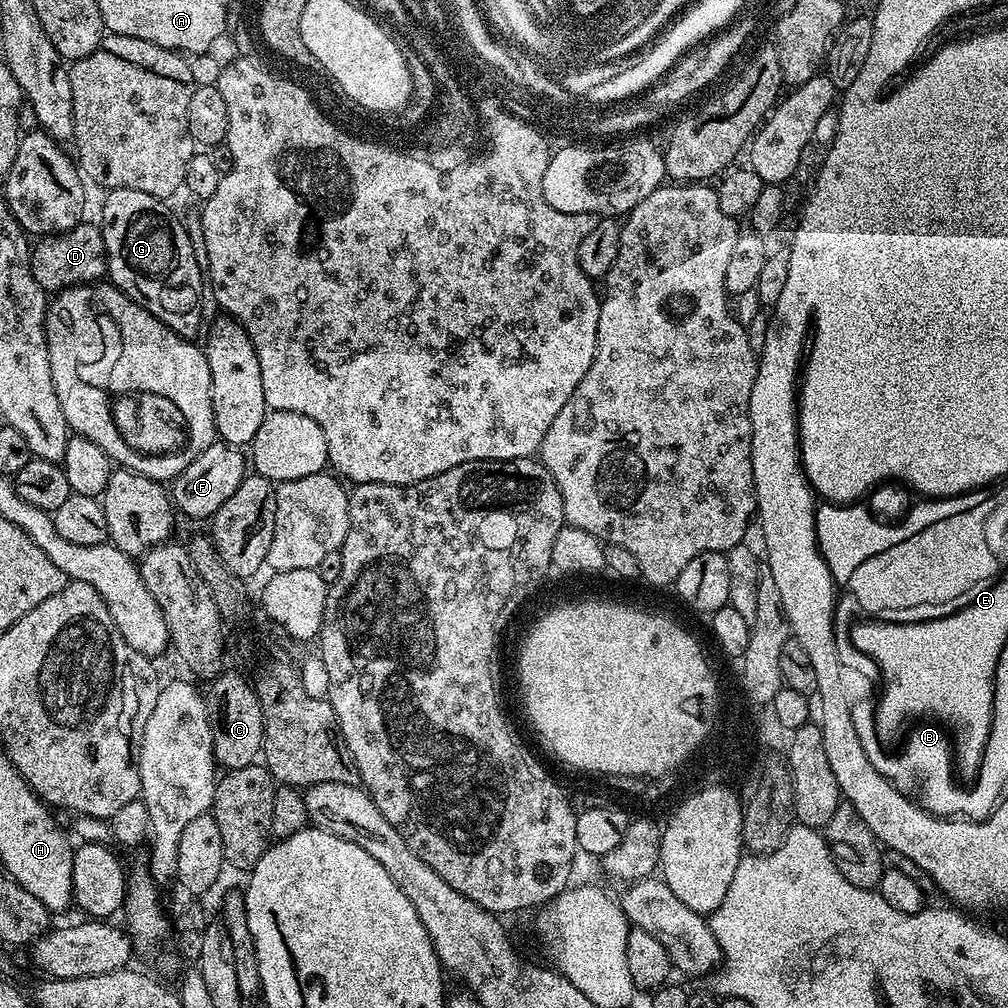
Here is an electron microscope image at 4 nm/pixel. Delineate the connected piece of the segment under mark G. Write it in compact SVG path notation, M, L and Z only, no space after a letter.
M113 188L105 196L100 229L107 254L109 281L122 289L132 301L138 302L148 313L154 314L167 328L173 328L178 335L185 338L195 337L196 327L202 322L198 300L202 282L204 283L204 272L194 259L194 250L183 221L165 201L143 194L142 191Z

